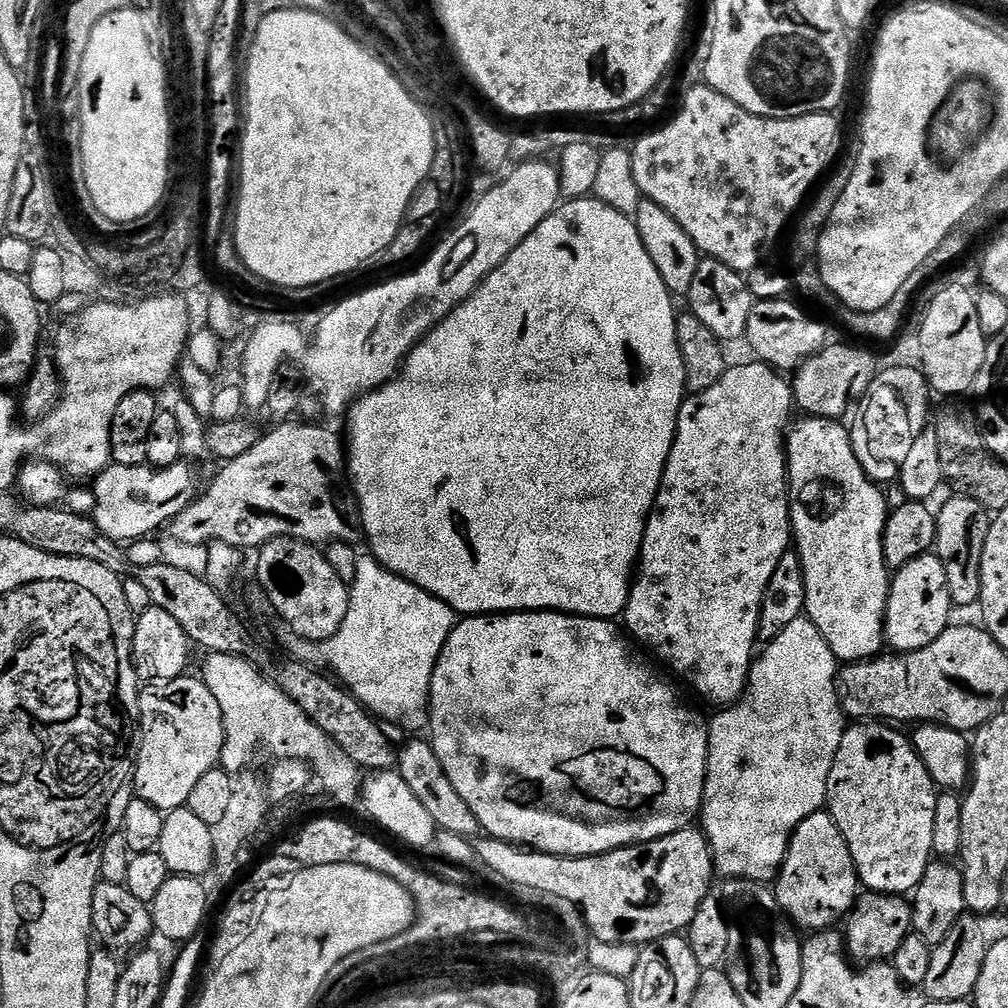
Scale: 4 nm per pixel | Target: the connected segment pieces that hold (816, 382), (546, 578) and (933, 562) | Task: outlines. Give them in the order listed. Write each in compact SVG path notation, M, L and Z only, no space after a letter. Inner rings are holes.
M829 343L820 352L799 368L791 377L792 398L797 409L808 416L819 416L822 420L840 420L848 412L852 400L859 401L865 395L878 373L876 360L864 348L852 344Z
M572 198L555 208L479 286L473 289L470 298L466 298L438 327L433 328L419 344L412 347L412 351L404 357L403 365L395 378L361 396L347 413L346 472L350 477L350 488L358 505L360 527L366 540L368 536L368 544L372 547L369 549L376 561L386 566L386 570L414 582L414 586L426 590L434 598L452 605L453 610L464 618L509 612L567 612L569 616L589 616L595 620L612 620L619 617L628 607L628 593L632 590L634 573L638 568L648 515L656 504L656 495L676 437L678 414L686 399L686 370L676 333L678 308L672 303L674 297L668 291L666 282L662 282L662 274L658 274L654 262L650 262L650 254L646 254L646 246L642 246L642 238L638 238L636 221L631 215L620 213L595 198Z
M935 554L914 558L914 562L899 569L890 580L888 609L884 612L884 639L887 647L899 654L930 646L930 642L934 642L934 638L938 638L938 634L950 626L952 612L954 605L946 586L946 570L942 570L942 562Z

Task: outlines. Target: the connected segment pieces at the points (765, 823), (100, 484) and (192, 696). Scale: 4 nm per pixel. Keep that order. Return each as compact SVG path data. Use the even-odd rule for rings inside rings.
M807 615L790 622L763 648L748 672L748 684L739 700L717 711L720 713L708 724L708 769L704 807L698 820L708 839L715 871L728 880L775 881L788 853L792 831L825 807L830 770L846 727L836 697L836 655Z
M187 463L171 464L165 468L153 468L148 464L109 464L95 476L93 484L96 485L90 488L96 499L94 519L101 532L115 541L131 542L151 537L163 524L164 527L171 525L174 517L182 514L185 506L198 495L193 465Z
M185 674L177 680L145 687L140 693L138 705L138 747L134 752L135 795L165 814L185 807L198 778L219 765L223 745L222 710L218 710L218 701L214 694L210 694L203 679L196 677L195 680L192 674Z

